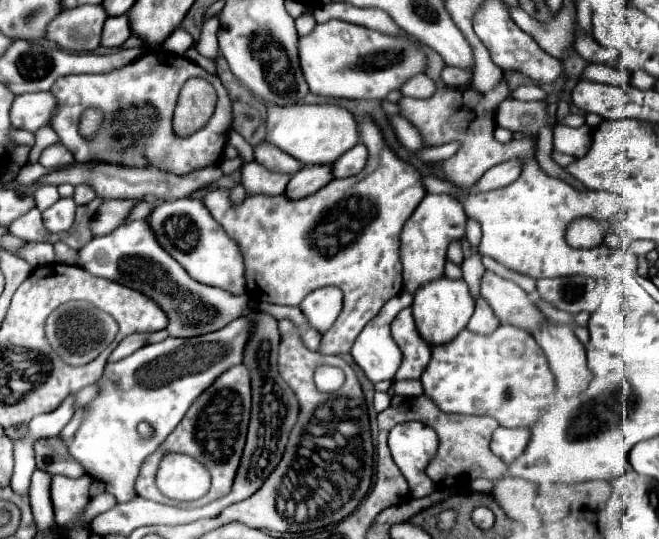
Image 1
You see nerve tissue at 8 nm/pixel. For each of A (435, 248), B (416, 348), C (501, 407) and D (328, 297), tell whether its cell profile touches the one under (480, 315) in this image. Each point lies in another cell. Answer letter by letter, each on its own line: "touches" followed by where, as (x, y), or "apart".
A: apart
B: apart
C: touches (480, 333)
D: apart

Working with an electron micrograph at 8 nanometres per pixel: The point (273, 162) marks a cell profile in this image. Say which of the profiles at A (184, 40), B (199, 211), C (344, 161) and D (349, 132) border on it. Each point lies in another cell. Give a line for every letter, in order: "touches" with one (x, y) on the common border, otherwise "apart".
A: apart
B: apart
C: apart
D: touches (284, 152)

